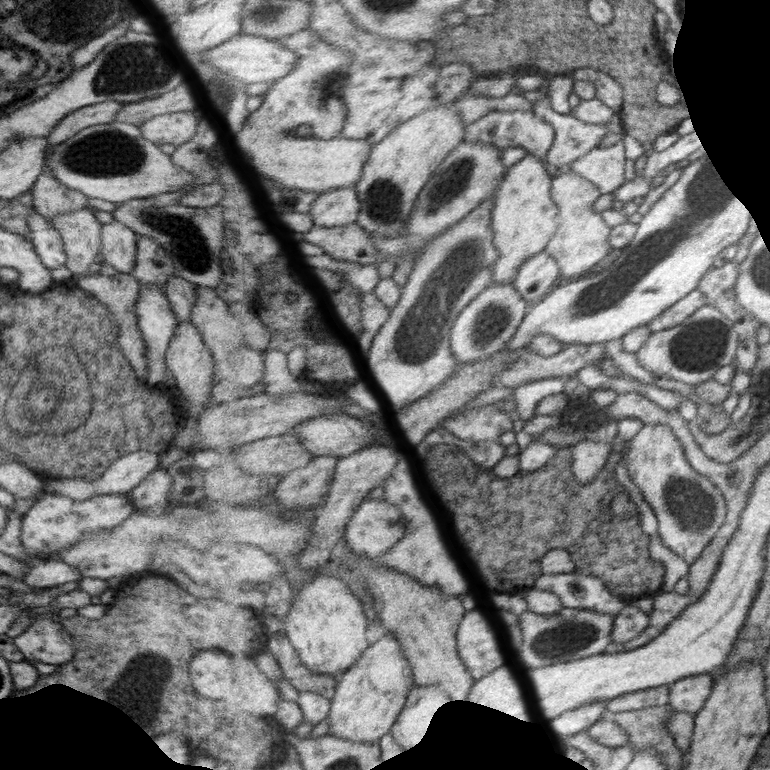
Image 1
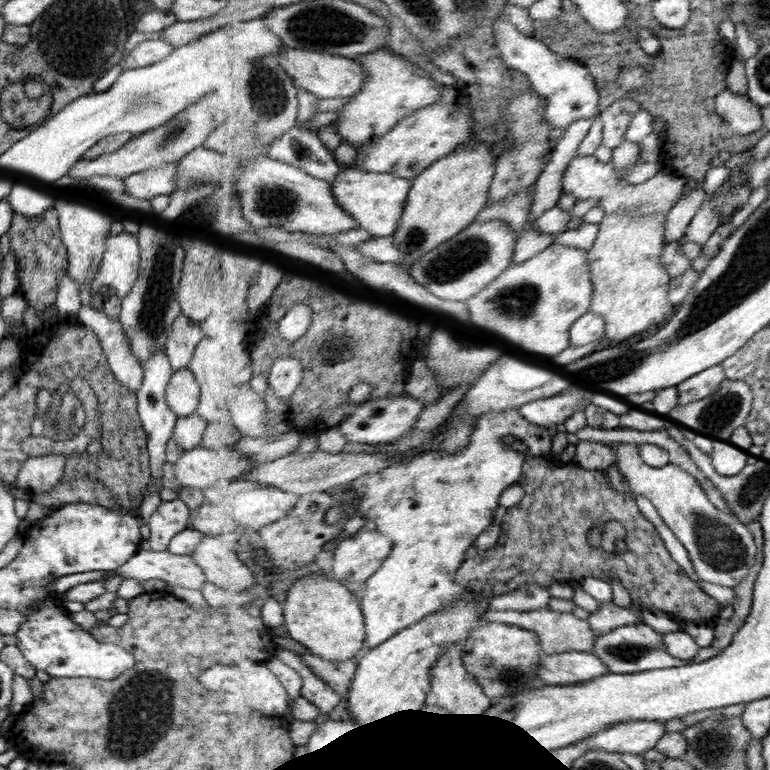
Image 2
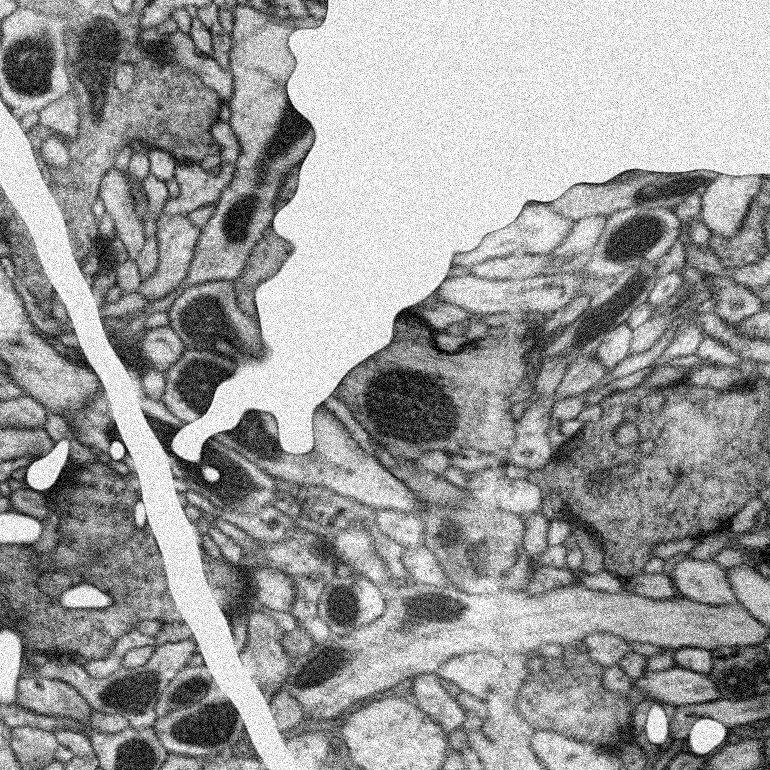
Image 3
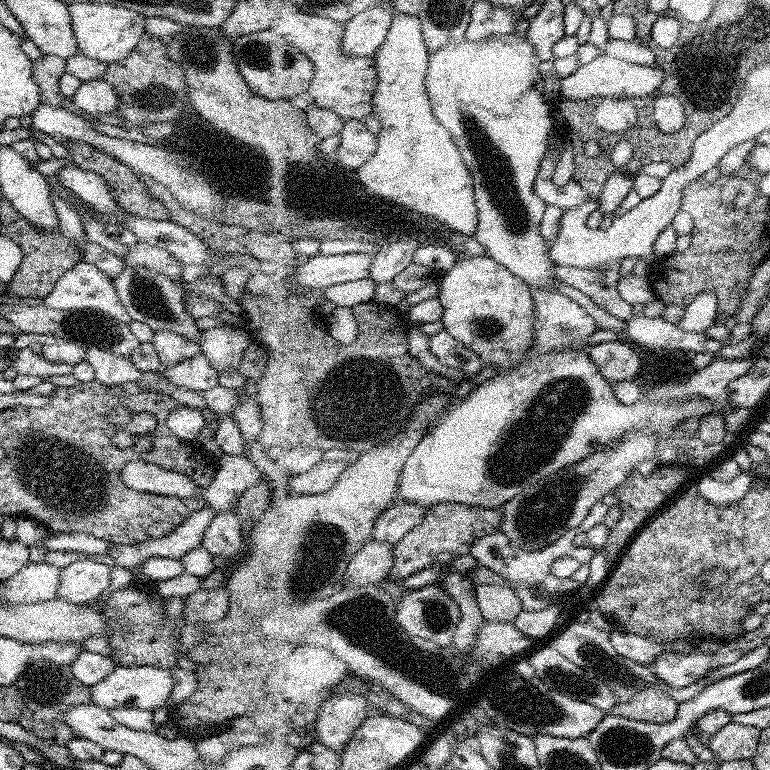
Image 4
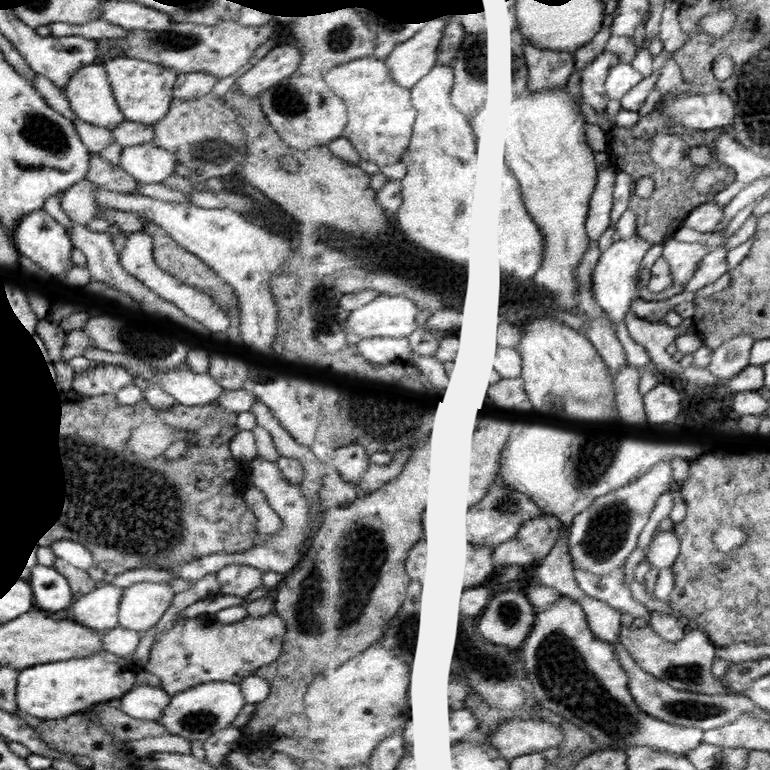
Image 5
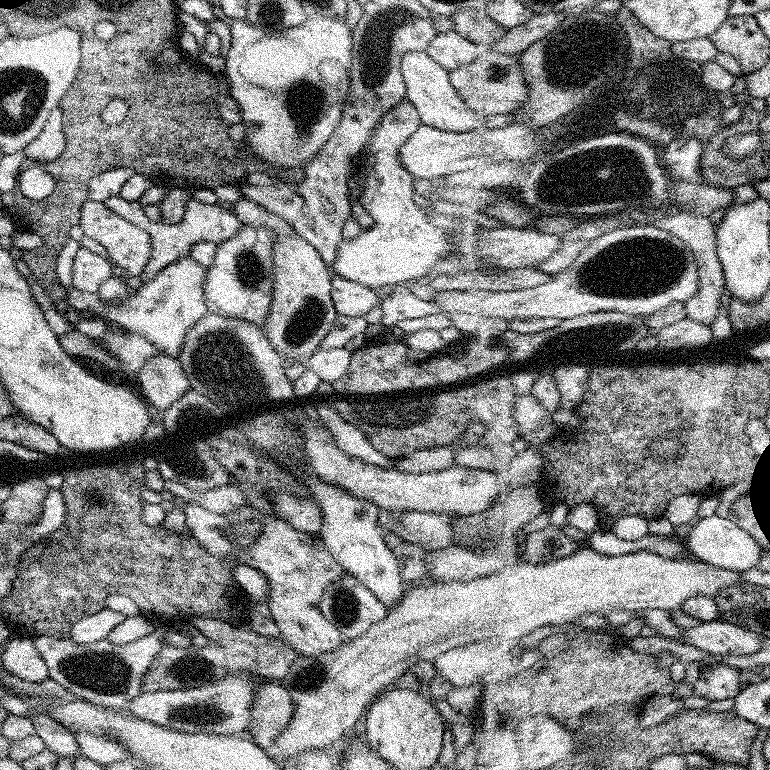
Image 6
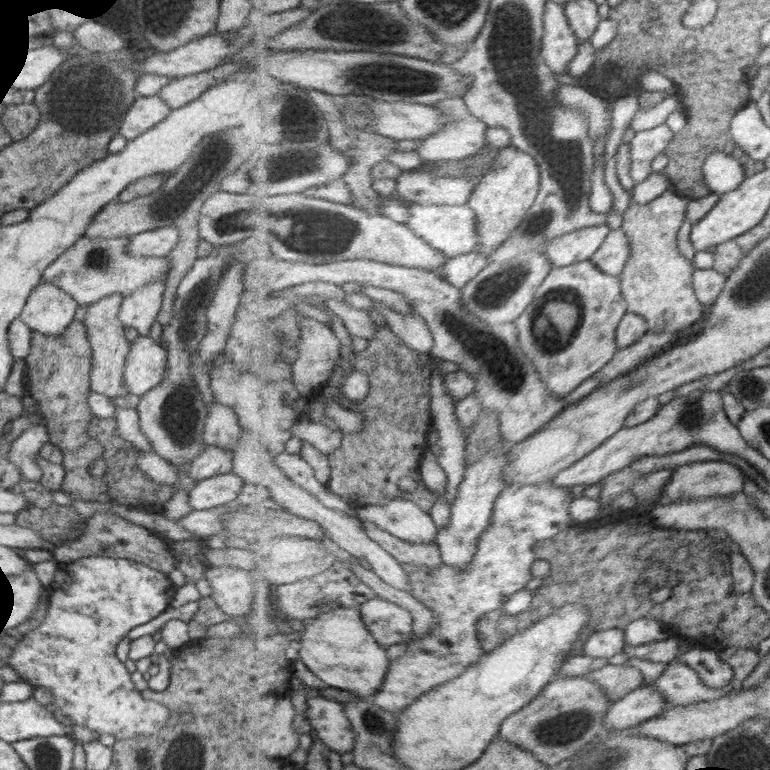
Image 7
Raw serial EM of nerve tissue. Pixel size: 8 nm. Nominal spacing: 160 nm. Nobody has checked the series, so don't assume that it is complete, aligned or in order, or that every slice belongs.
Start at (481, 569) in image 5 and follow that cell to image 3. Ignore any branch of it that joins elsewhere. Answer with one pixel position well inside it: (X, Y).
(419, 565)

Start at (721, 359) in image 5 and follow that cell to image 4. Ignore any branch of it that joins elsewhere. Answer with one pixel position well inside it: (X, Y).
(701, 316)

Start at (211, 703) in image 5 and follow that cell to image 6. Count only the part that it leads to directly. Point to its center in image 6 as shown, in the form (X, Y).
(718, 638)

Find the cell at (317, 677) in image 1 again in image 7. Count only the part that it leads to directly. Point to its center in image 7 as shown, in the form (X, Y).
(375, 724)

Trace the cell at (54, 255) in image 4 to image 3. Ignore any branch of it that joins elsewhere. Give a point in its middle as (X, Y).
(746, 248)

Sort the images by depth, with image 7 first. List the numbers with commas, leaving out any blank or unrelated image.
7, 2, 1, 6, 3, 4, 5

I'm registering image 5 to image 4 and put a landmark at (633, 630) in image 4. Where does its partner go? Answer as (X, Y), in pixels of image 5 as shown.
(733, 647)

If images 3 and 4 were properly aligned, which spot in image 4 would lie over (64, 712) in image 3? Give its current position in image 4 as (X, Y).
(708, 705)

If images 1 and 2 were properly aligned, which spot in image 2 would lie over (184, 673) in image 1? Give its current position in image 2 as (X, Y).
(188, 679)

